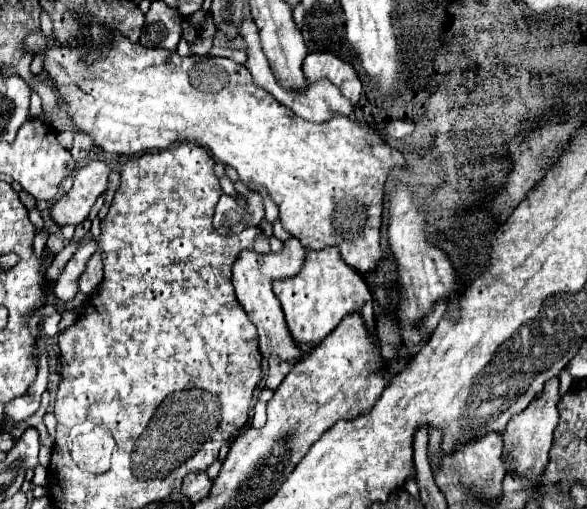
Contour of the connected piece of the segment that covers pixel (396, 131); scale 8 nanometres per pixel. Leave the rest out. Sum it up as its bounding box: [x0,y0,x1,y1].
[386,120,414,138]

